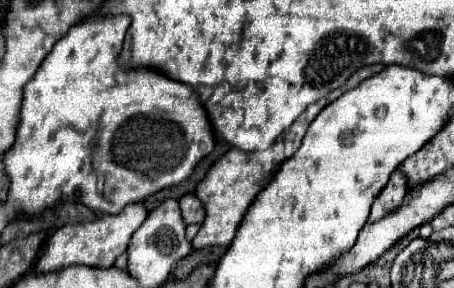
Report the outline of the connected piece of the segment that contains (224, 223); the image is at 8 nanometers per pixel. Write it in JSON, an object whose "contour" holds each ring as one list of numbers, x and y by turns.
{"contour":[[347,85,339,87,337,91,331,93,331,99,329,97,323,97,319,101,319,107,317,103,309,105,305,109,305,113,301,113,301,117,291,125,291,129,287,129,279,139,277,139,277,149,275,147,269,147,265,151,253,151,253,155,245,155,243,151,237,151,237,149,231,149,229,153,223,155,221,161,217,161,211,171,207,173,207,177,197,185,197,197,205,203,205,209,207,209,207,217,205,217,205,223,201,225,201,231,195,235,193,239,193,247,195,249,203,249,203,247,209,247,209,245,229,245,243,221,243,215,247,211,247,207,255,201,257,193,261,189,267,187,267,183,273,179,273,173,279,169,279,163,283,163,287,157,291,157,299,145,301,145,301,139,307,131,307,127,311,125,311,121,319,115,321,109,325,109,329,103,333,103,339,95,343,95,347,91]]}

